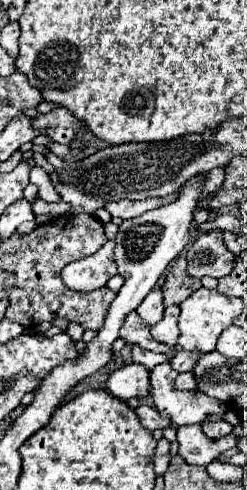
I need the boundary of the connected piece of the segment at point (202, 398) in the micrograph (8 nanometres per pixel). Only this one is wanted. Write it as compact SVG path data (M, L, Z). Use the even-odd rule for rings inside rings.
M169 362L157 364L151 370L151 396L161 414L169 416L173 424L203 424L211 414L223 414L227 406L221 400L209 398L201 392L179 392L173 390L177 372Z

